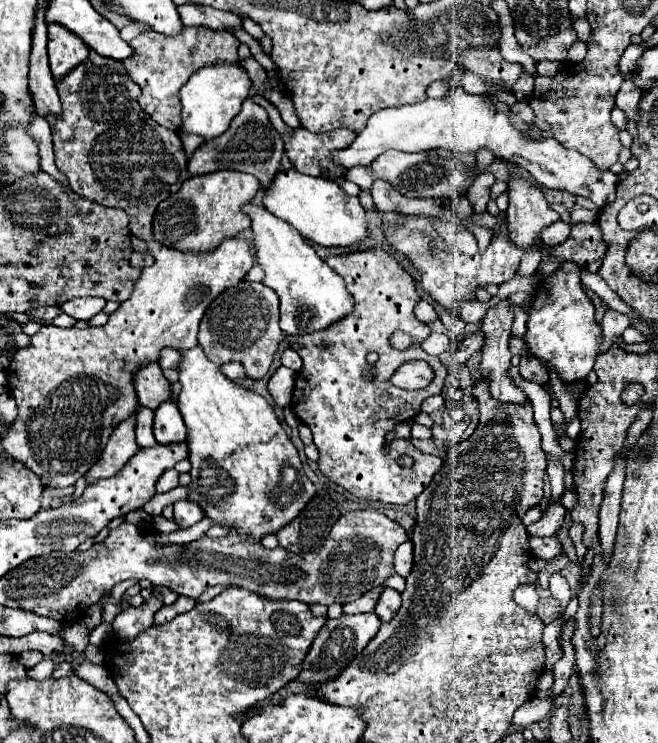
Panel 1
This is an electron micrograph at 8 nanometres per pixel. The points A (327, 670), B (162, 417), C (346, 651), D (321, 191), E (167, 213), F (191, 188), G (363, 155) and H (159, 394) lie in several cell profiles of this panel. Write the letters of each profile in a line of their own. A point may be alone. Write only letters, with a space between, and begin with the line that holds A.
A C
B
D
E F
G
H

